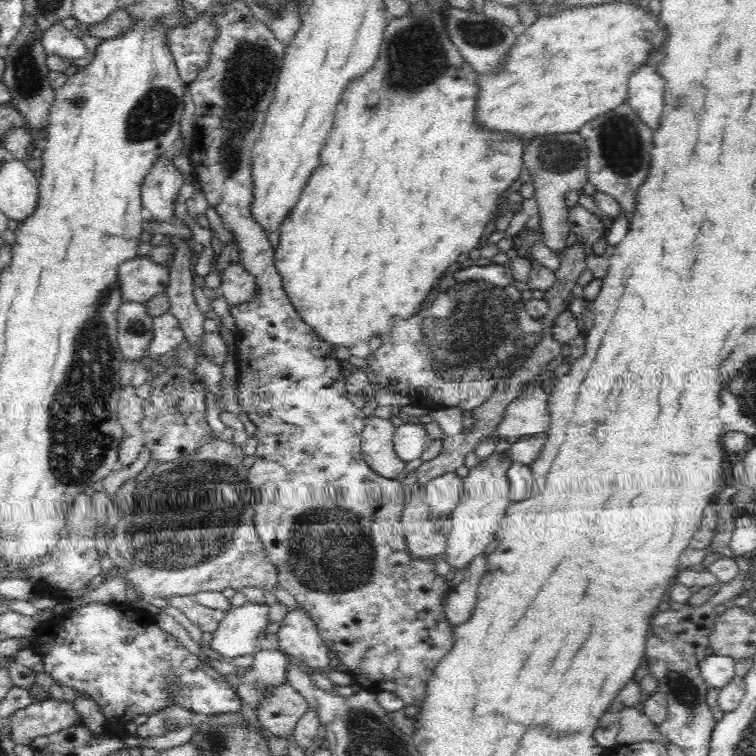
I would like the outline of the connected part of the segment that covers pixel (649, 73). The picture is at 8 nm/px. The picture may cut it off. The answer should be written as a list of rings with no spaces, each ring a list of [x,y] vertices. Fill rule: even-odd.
[[[648,65],[636,70],[630,76],[626,102],[640,121],[656,132],[656,120],[660,120],[660,108],[664,108],[664,80],[660,80],[660,76],[656,76],[656,72]]]

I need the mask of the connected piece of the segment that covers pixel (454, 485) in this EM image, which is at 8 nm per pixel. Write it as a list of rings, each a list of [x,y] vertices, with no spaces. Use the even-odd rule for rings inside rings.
[[[456,472],[442,474],[442,476],[430,480],[425,485],[426,505],[430,508],[429,516],[432,520],[446,518],[454,511],[454,508],[460,503],[461,489],[463,488],[463,478]]]

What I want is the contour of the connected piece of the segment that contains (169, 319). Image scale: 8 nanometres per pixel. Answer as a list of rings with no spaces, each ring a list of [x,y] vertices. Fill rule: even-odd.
[[[169,310],[154,317],[153,321],[154,336],[146,352],[149,354],[149,364],[152,364],[160,354],[176,348],[185,338],[180,321]]]

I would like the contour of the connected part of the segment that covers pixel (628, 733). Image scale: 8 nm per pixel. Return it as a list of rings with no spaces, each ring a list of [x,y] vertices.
[[[635,707],[622,708],[618,712],[619,731],[617,746],[638,744],[644,741],[659,742],[666,745],[664,738],[655,725],[641,710]]]

